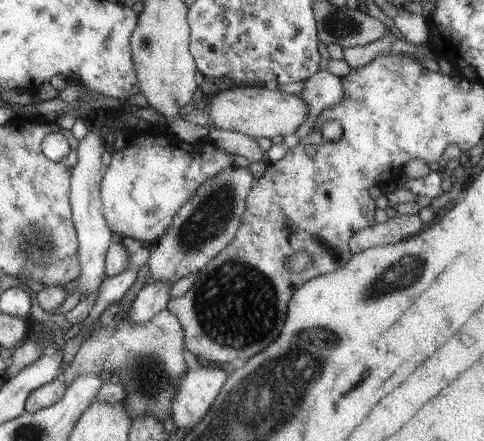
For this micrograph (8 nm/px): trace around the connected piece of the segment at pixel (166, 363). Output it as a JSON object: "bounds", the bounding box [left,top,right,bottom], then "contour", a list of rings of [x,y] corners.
{"bounds":[61,302,188,422],"contour":[[[119,302],[109,303],[99,317],[99,328],[83,341],[61,377],[69,385],[82,374],[107,378],[116,375],[124,386],[122,402],[132,422],[138,416],[153,416],[165,422],[170,418],[180,378],[188,371],[184,362],[184,338],[180,320],[167,309],[160,310],[146,323],[134,323],[128,317],[120,319]]]}

